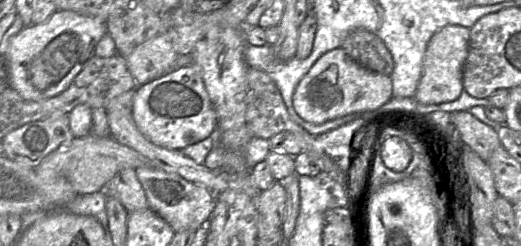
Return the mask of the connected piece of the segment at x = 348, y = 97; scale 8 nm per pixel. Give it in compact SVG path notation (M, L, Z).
M339 47L318 58L296 86L292 102L295 112L303 120L322 124L348 114L376 110L392 97L390 76L363 67Z

